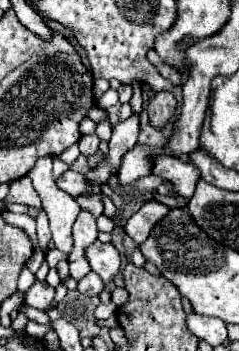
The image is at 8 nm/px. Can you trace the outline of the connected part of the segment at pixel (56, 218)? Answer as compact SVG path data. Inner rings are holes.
M42 158L34 168L28 172L32 178L34 190L38 192L42 200L42 208L48 214L50 220L50 232L52 240L58 250L70 254L72 248L72 226L76 222L76 216L80 214L80 204L66 194L64 190L58 190L54 178L52 178L52 158Z

